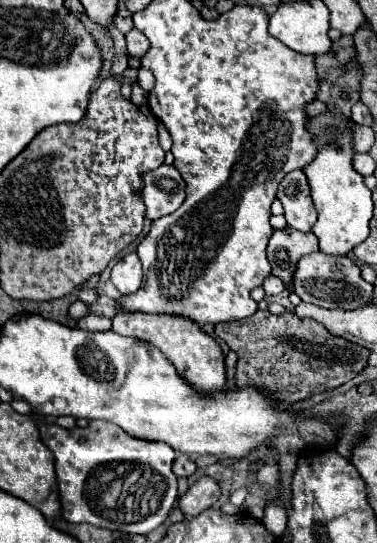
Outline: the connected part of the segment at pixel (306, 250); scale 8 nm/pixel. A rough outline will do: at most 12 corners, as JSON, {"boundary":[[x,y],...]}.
{"boundary":[[275,229],[267,259],[291,289],[297,259],[319,247],[313,233]]}

